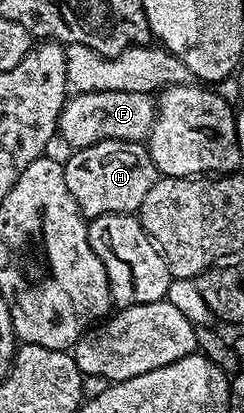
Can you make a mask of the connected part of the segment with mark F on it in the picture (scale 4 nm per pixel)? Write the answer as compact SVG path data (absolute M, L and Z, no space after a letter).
M115 91L73 94L61 110L57 134L73 150L82 150L97 142L144 143L156 119L157 104L152 93Z

